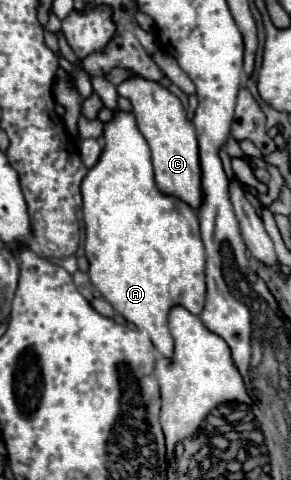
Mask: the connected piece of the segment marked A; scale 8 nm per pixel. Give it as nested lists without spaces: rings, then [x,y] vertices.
[[[90,78],[94,92],[102,98],[104,106],[114,112],[114,118],[104,124],[104,150],[100,160],[90,168],[82,180],[82,214],[86,224],[86,258],[90,262],[88,276],[92,284],[102,292],[102,296],[120,312],[128,325],[148,334],[156,349],[156,360],[174,352],[174,340],[168,332],[168,310],[174,304],[182,304],[192,314],[200,314],[204,308],[206,282],[204,282],[204,244],[198,230],[198,216],[192,206],[176,196],[162,194],[154,182],[154,170],[150,160],[150,146],[136,126],[132,112],[118,110],[116,86],[106,78]]]

